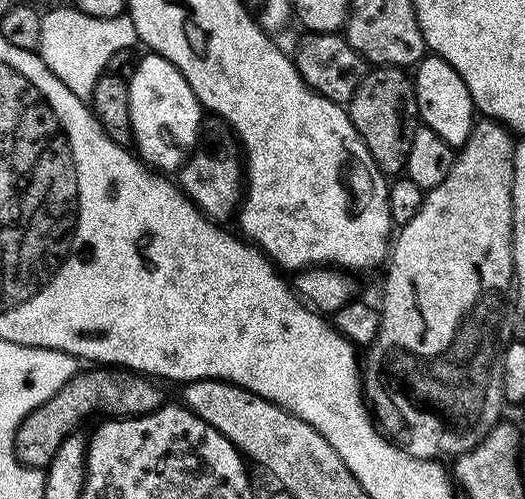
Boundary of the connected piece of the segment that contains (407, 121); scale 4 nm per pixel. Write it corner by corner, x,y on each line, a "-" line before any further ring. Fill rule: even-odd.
371,67
359,79
350,99
348,111
350,121
356,126
364,146
368,146
368,154
372,154
383,176
394,178
405,173
408,149
412,146
414,131
420,126
415,81
401,68

